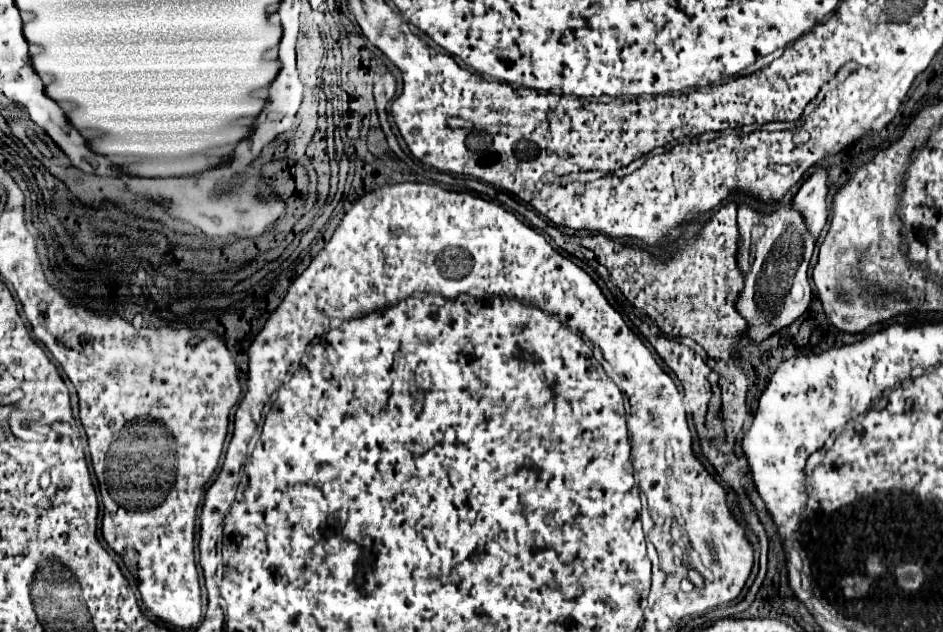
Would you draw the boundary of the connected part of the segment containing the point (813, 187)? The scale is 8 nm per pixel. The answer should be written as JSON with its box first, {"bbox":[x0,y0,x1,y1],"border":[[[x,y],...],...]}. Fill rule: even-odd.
{"bbox":[793,168,827,240],"border":[[[817,168],[815,174],[803,186],[799,188],[797,196],[793,198],[793,208],[805,216],[805,224],[809,224],[809,232],[813,232],[813,238],[817,240],[825,222],[827,222],[827,172],[823,168]]]}

